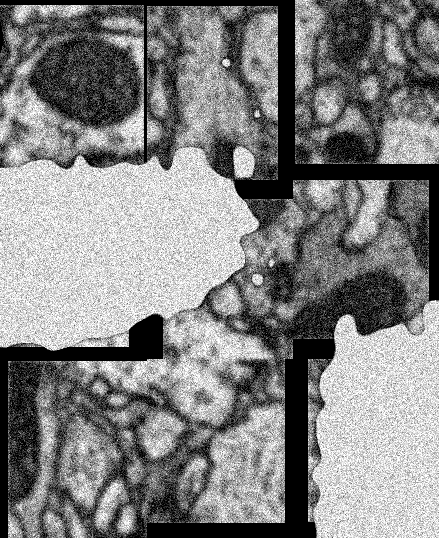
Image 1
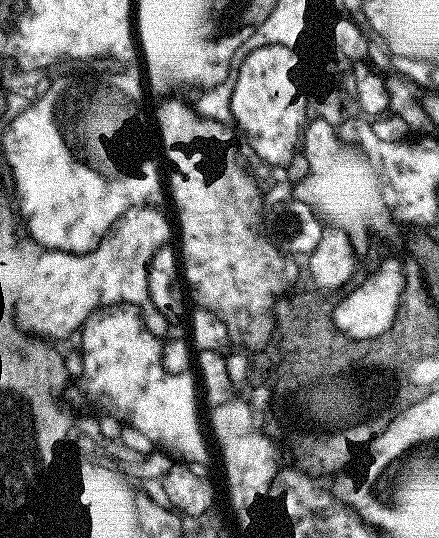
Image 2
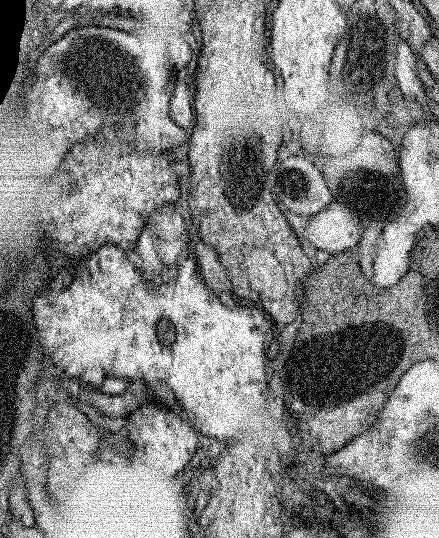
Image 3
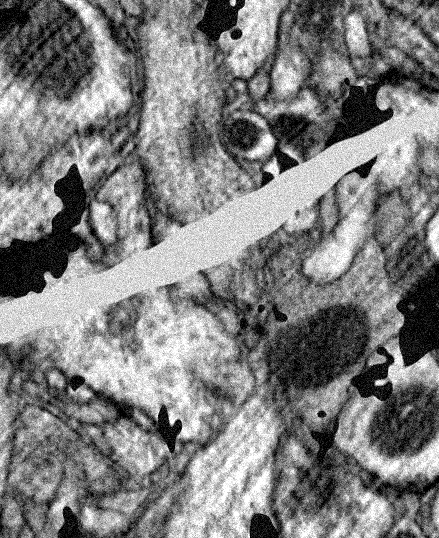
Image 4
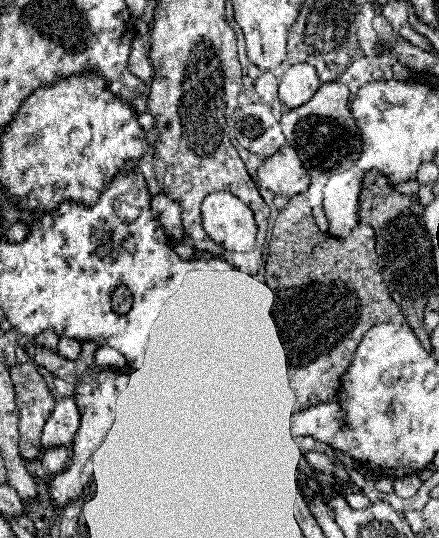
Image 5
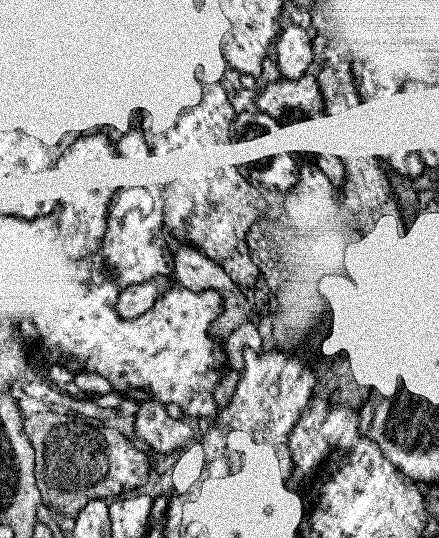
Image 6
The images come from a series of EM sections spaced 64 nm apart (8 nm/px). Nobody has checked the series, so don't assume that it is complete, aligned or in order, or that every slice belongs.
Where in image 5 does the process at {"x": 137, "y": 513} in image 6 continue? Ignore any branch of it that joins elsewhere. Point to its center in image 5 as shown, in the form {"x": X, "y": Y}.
{"x": 55, "y": 459}

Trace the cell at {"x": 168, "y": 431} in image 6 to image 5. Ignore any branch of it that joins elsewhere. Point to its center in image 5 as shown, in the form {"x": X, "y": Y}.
{"x": 110, "y": 402}

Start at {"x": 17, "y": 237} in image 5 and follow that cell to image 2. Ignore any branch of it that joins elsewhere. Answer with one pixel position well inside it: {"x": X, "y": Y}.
{"x": 74, "y": 361}

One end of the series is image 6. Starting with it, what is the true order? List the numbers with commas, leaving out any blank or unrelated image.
6, 2, 4, 1, 3, 5

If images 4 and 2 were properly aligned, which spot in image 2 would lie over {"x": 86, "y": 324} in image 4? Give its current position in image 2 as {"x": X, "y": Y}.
{"x": 140, "y": 371}

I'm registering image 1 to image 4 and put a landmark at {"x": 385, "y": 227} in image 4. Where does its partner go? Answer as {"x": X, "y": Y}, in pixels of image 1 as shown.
{"x": 405, "y": 201}

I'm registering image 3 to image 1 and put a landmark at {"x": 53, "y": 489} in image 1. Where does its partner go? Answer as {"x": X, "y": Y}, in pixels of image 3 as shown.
{"x": 24, "y": 474}

